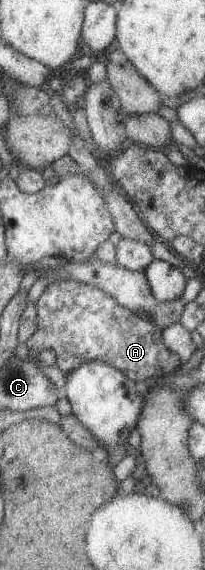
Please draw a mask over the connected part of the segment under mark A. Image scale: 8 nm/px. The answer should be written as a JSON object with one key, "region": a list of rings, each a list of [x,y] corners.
{"region":[[[54,281],[44,290],[35,307],[37,330],[25,345],[29,351],[38,354],[54,350],[57,356],[55,365],[65,374],[84,363],[100,361],[139,383],[170,375],[184,362],[164,344],[161,328],[122,306],[100,287],[76,281]]]}

